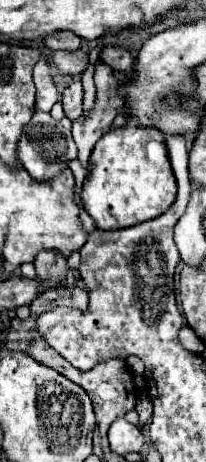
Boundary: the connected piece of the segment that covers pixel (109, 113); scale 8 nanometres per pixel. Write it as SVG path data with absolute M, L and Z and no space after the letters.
M101 59L95 61L95 105L93 111L81 115L81 119L73 121L73 139L79 149L79 163L83 169L89 167L89 157L95 147L95 143L101 139L103 133L107 133L113 125L113 119L123 111L125 99L119 93L119 79L115 77L113 69L107 67Z

